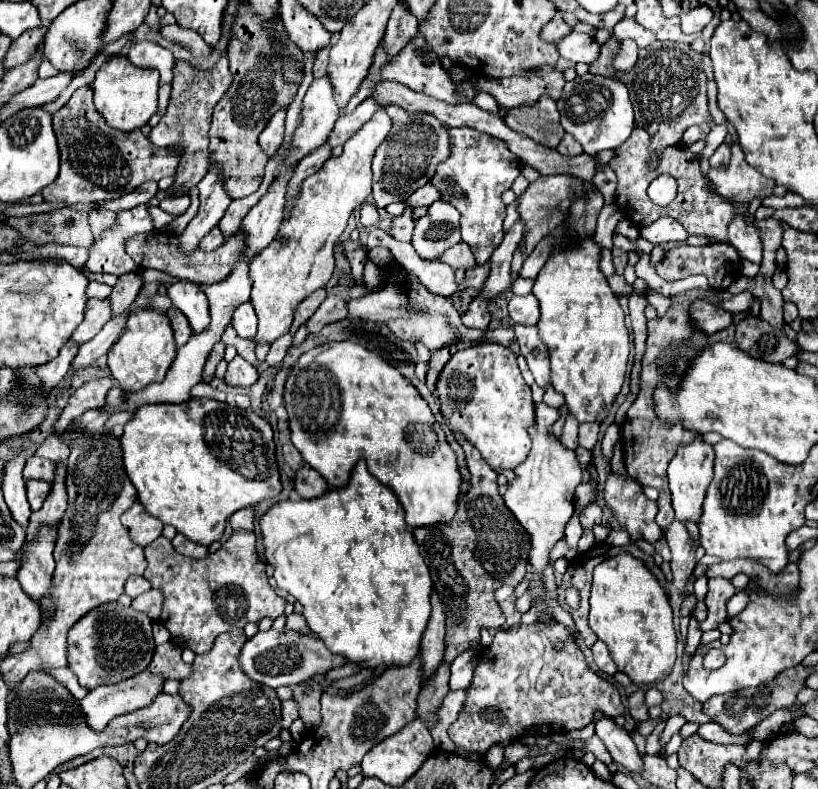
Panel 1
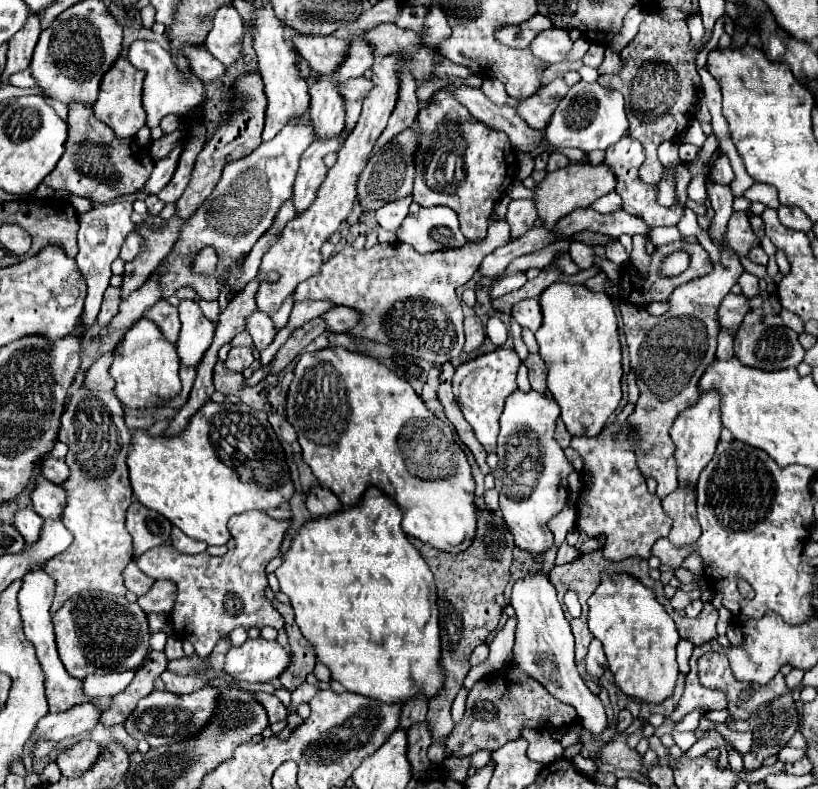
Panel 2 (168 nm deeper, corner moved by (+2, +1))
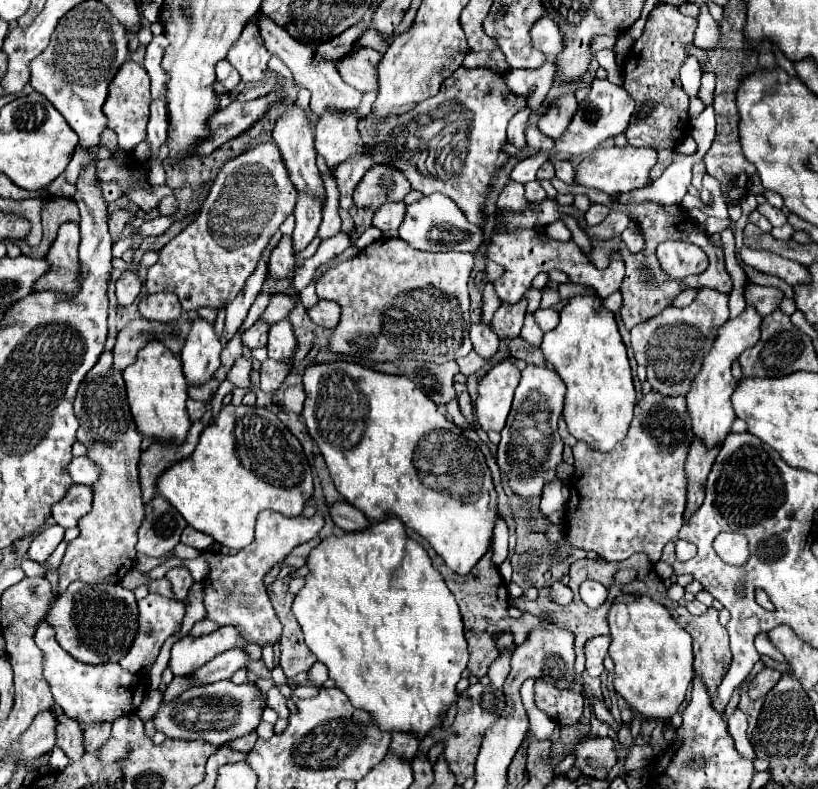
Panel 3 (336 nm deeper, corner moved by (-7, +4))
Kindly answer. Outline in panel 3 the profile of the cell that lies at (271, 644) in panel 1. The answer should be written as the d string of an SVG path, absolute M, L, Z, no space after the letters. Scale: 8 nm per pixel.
M229 649L229 651L219 653L215 659L207 661L203 667L193 671L189 677L197 685L209 685L209 683L215 683L221 679L229 679L237 669L247 667L249 663L251 663L251 659L245 651Z

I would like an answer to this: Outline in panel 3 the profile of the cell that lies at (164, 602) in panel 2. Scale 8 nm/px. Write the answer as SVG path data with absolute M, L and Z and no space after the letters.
M173 567L173 569L167 571L165 577L171 581L171 585L173 585L173 593L177 595L177 599L183 601L183 599L187 597L187 593L189 593L191 585L193 585L193 577L191 577L191 573L189 573L185 567Z

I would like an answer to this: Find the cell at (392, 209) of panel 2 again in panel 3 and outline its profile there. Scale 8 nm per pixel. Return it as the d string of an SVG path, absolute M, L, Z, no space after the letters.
M385 203L373 215L373 227L381 229L381 231L399 229L399 225L403 221L403 211L405 211L405 203Z

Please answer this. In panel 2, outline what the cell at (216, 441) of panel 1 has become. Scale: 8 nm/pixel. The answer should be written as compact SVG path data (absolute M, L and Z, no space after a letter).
M206 402L186 424L186 428L174 436L150 436L146 430L132 430L132 448L128 454L128 470L134 496L140 504L166 516L186 536L220 546L230 540L226 528L234 514L246 510L278 508L294 494L290 470L286 468L280 442L262 410L250 408L242 402Z

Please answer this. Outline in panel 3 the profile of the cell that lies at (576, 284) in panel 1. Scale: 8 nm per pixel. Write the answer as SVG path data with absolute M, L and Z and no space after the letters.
M589 295L573 297L559 315L561 315L559 325L553 331L543 335L541 351L543 351L545 359L555 367L555 371L559 373L559 377L563 379L563 383L567 387L565 407L563 407L563 417L565 417L567 429L575 439L585 441L591 449L611 451L619 441L625 439L629 423L633 419L633 409L637 403L631 367L629 367L629 359L627 359L627 349L617 331L615 315L611 311L603 309L599 297L589 297Z

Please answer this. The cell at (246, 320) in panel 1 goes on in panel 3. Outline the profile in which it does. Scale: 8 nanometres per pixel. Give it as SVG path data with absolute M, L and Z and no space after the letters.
M287 319L281 323L275 323L271 327L267 349L269 349L271 359L279 359L279 361L287 361L287 363L293 361L295 351L297 351L297 339L295 339L293 327Z

